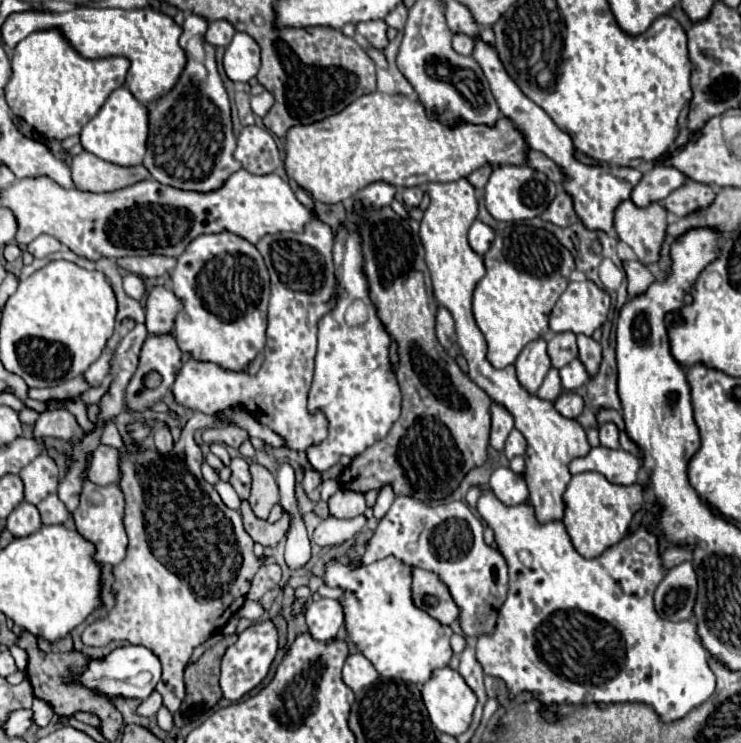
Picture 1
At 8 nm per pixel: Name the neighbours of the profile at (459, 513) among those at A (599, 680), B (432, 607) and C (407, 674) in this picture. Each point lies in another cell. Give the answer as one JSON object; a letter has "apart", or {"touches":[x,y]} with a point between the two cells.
{"A":{"touches":[506,593]},"B":{"touches":[441,583]},"C":{"touches":[385,558]}}

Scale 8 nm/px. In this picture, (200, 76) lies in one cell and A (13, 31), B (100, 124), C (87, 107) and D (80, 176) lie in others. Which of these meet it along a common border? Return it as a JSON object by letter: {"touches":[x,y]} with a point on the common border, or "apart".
{"A":{"touches":[180,71]},"B":{"touches":[147,134]},"C":"apart","D":{"touches":[146,169]}}

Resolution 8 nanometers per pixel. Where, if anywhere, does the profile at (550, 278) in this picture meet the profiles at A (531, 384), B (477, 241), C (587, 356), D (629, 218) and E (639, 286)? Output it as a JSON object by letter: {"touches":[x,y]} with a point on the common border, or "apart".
{"A":{"touches":[525,346]},"B":{"touches":[490,244]},"C":"apart","D":"apart","E":"apart"}

